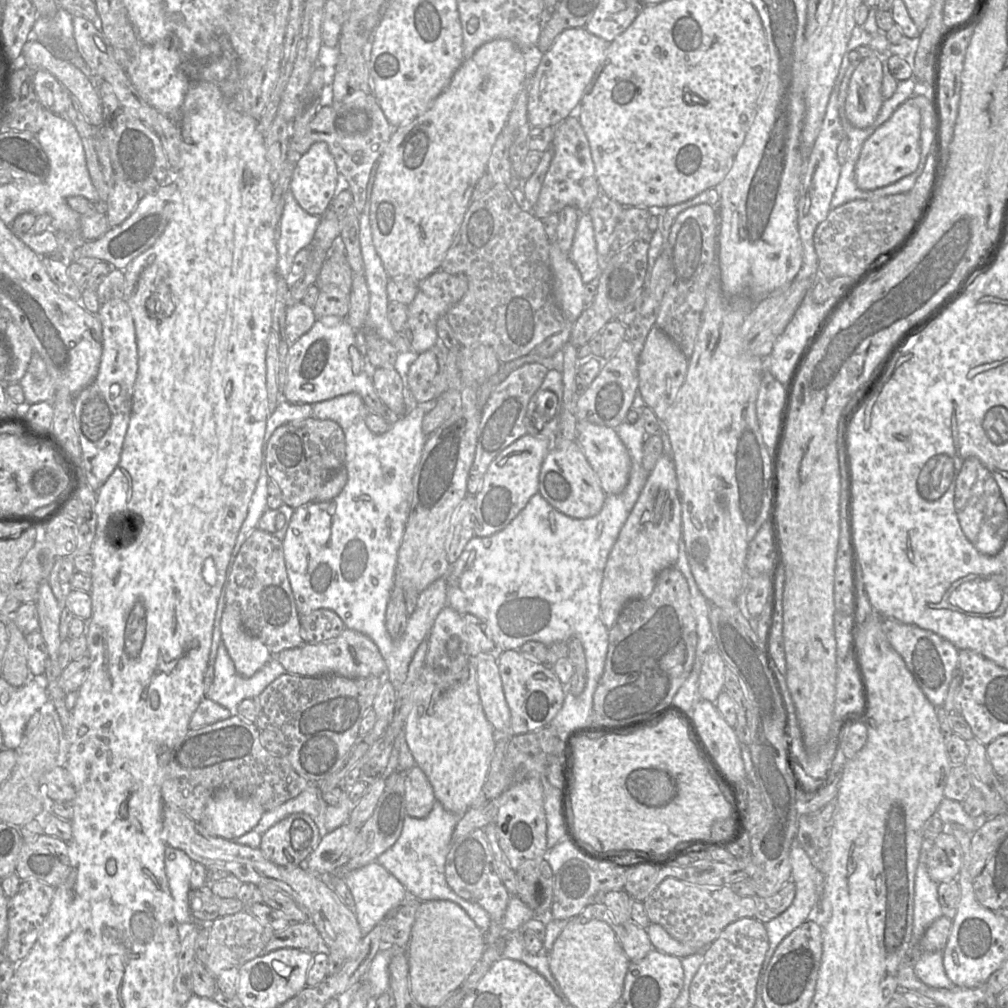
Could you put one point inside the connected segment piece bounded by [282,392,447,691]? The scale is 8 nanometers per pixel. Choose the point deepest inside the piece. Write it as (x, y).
(341, 554)

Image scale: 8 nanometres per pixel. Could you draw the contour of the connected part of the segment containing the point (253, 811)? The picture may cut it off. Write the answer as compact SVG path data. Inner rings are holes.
M220 788L208 800L198 823L210 835L234 840L251 831L264 812L257 801Z

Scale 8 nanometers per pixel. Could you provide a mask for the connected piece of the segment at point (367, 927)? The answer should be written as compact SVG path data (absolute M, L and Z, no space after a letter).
M377 861L348 873L344 877L344 881L354 898L353 911L363 936L385 919L388 912L394 908L399 908L408 893L403 884Z

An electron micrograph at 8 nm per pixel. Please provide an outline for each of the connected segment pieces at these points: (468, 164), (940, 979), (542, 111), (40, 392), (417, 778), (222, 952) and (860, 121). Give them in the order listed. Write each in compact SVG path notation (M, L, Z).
M511 40L489 41L463 61L450 84L425 113L394 128L380 158L369 210L373 244L390 279L407 277L422 281L440 270L471 204L474 187L487 172L496 138L506 124L526 80L525 53Z
M943 951L917 952L914 971L930 987L950 989L955 986L945 972Z
M585 27L564 30L555 40L553 46L542 56L528 100L528 121L531 127L553 126L564 120L577 106L590 85L594 74L602 64L608 42L590 33Z
M33 353L30 364L23 378L19 381L25 403L30 405L39 402L52 403L56 390L42 358Z
M417 765L406 774L405 807L406 814L414 818L427 816L436 802L433 788L425 773Z
M249 910L223 916L209 922L208 925L209 938L205 967L214 977L225 969L239 968L244 963L266 954L265 947L275 933L274 928L254 916Z
M876 56L860 61L851 77L846 99L846 115L857 128L871 126L883 104L881 85L883 62Z

